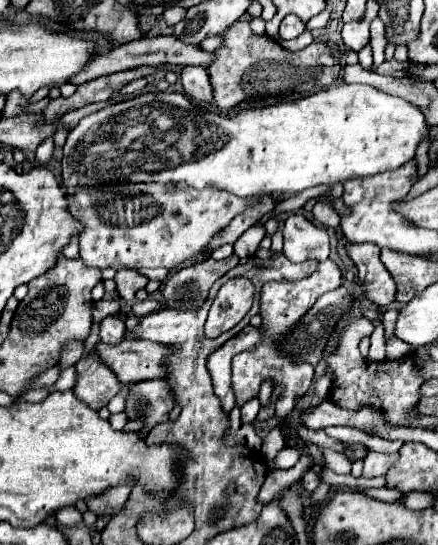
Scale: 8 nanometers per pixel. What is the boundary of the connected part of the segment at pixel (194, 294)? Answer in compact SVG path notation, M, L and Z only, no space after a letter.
M231 254L225 260L207 258L205 262L197 262L193 266L171 272L163 290L165 306L181 310L199 308L205 302L211 284L237 264L239 256Z

